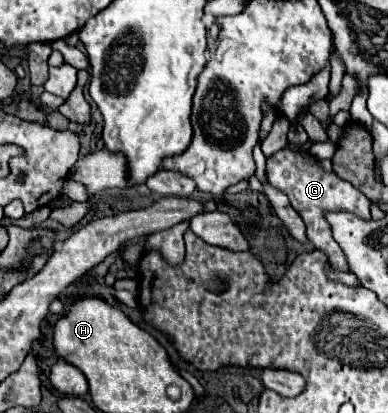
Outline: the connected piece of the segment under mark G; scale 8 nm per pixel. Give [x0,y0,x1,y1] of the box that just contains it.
[266,150,370,272]

